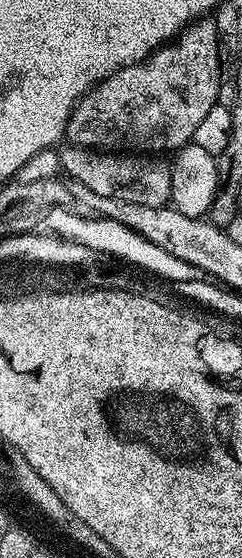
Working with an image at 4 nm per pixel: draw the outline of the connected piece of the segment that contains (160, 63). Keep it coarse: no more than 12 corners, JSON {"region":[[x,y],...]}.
{"region":[[189,23],[78,100],[65,138],[173,153],[220,103],[217,26]]}

